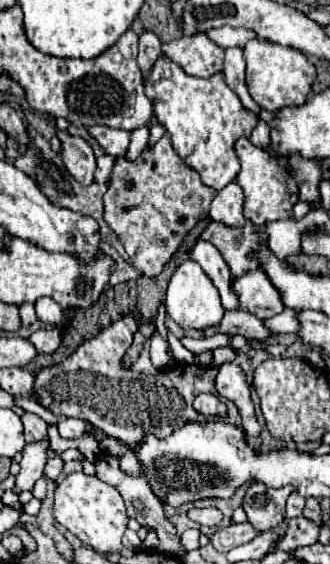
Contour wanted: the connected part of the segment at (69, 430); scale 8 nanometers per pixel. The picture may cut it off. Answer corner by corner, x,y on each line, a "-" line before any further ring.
59,417
57,429
59,429
59,435
65,439
83,437
85,433
95,431
95,427
91,423
85,423
83,419
69,419
69,417

